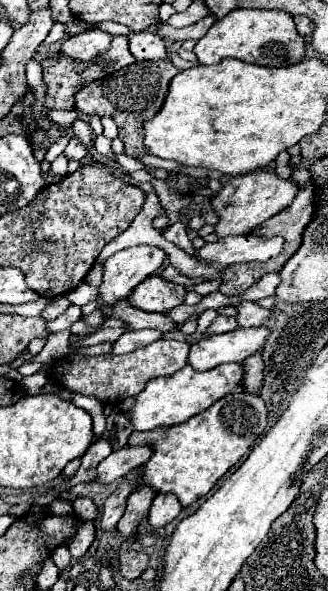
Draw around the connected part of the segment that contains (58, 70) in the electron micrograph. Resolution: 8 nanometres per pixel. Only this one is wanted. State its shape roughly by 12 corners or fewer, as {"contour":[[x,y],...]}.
{"contour":[[127,37],[90,61],[49,55],[43,115],[75,109],[74,95],[135,59]]}

